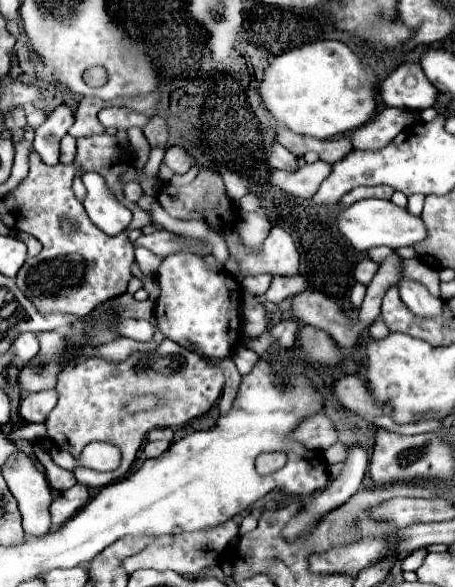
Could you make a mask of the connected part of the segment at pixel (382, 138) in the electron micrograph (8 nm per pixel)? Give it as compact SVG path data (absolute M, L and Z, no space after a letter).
M382 109L376 113L374 119L358 127L354 133L350 133L352 147L354 149L380 149L388 145L404 127L412 123L412 113L402 109Z

